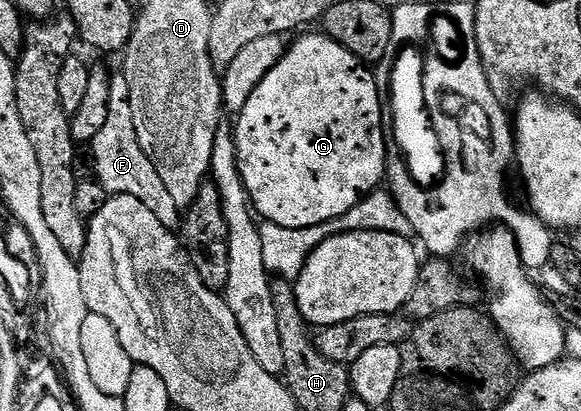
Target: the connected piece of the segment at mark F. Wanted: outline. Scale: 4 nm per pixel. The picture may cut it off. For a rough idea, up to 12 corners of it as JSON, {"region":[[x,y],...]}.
{"region":[[111,76],[109,116],[89,145],[94,179],[166,228],[181,209],[145,158],[129,82]]}

